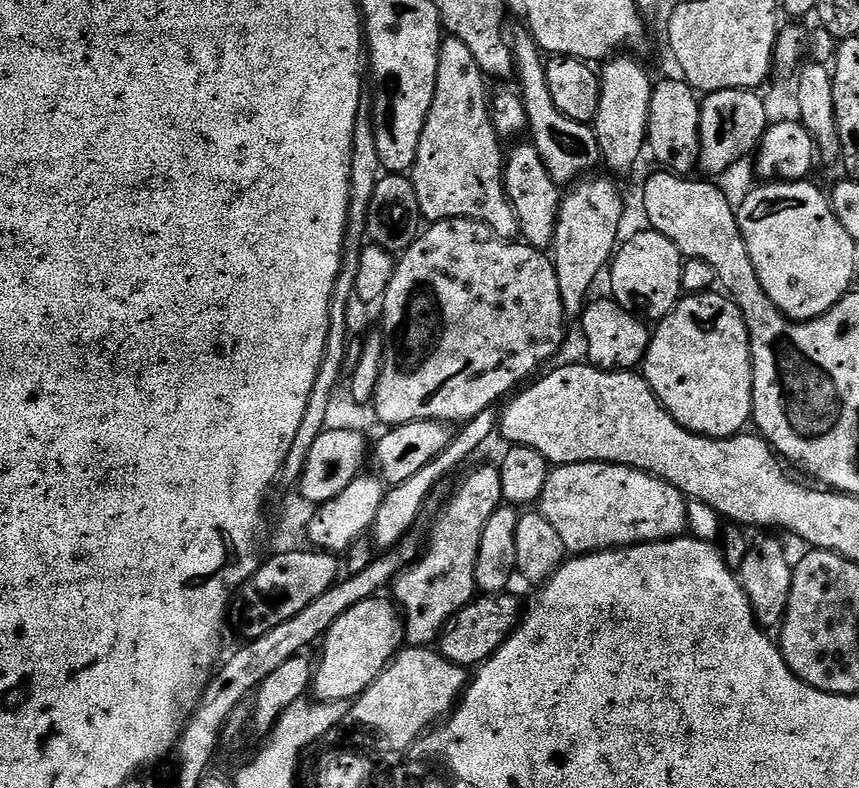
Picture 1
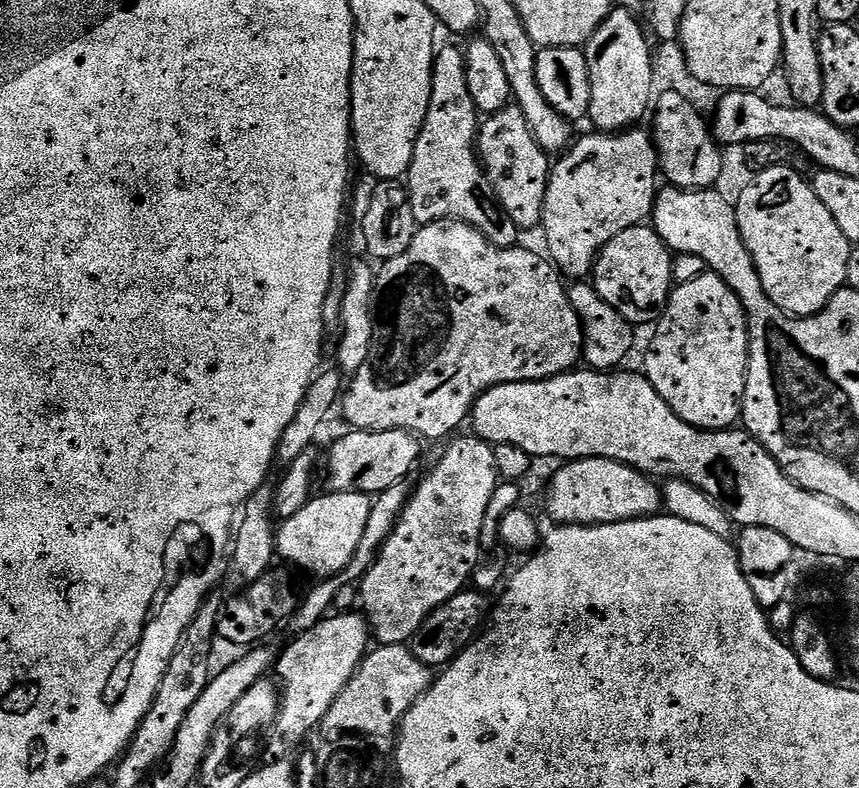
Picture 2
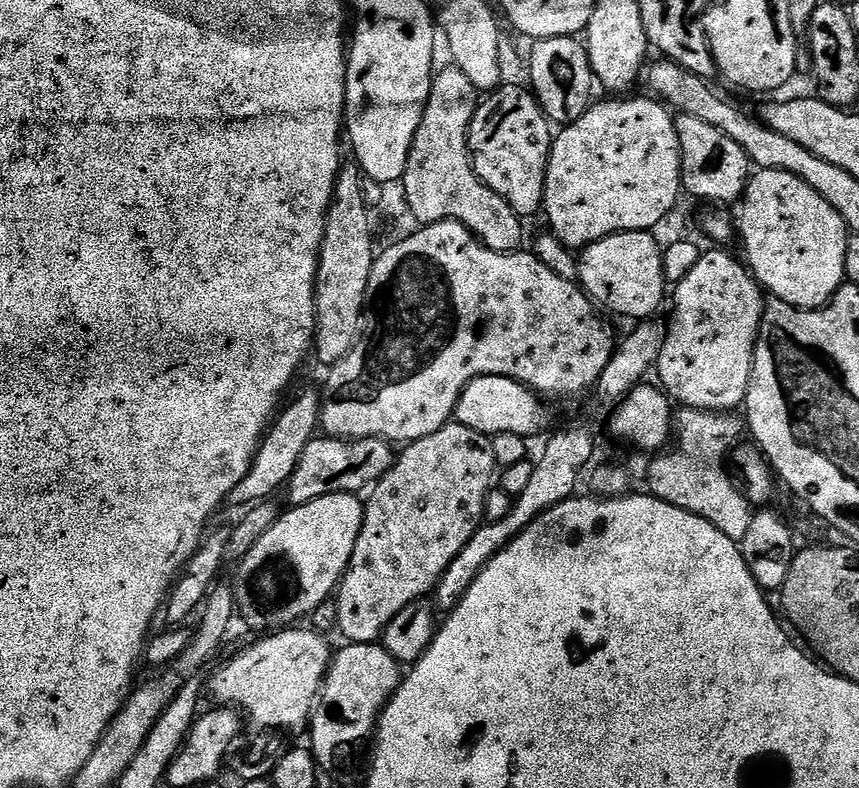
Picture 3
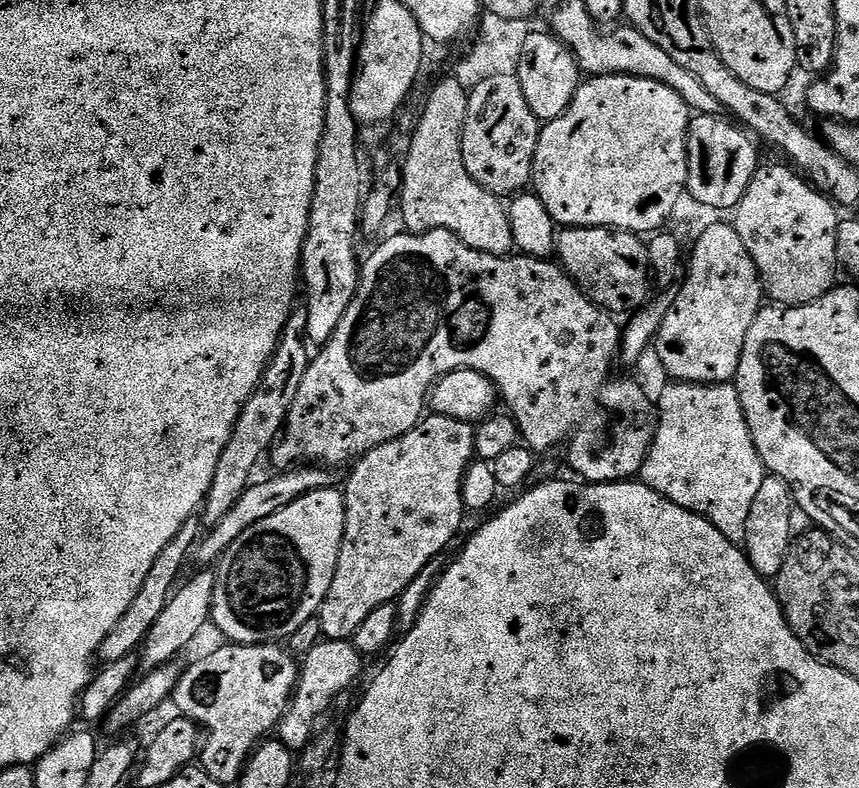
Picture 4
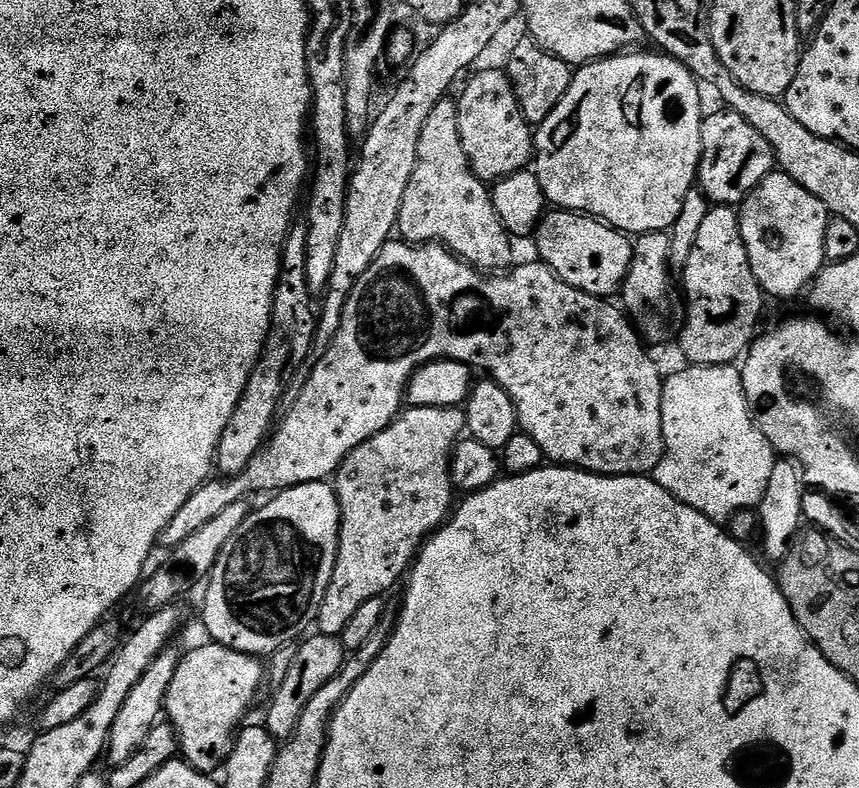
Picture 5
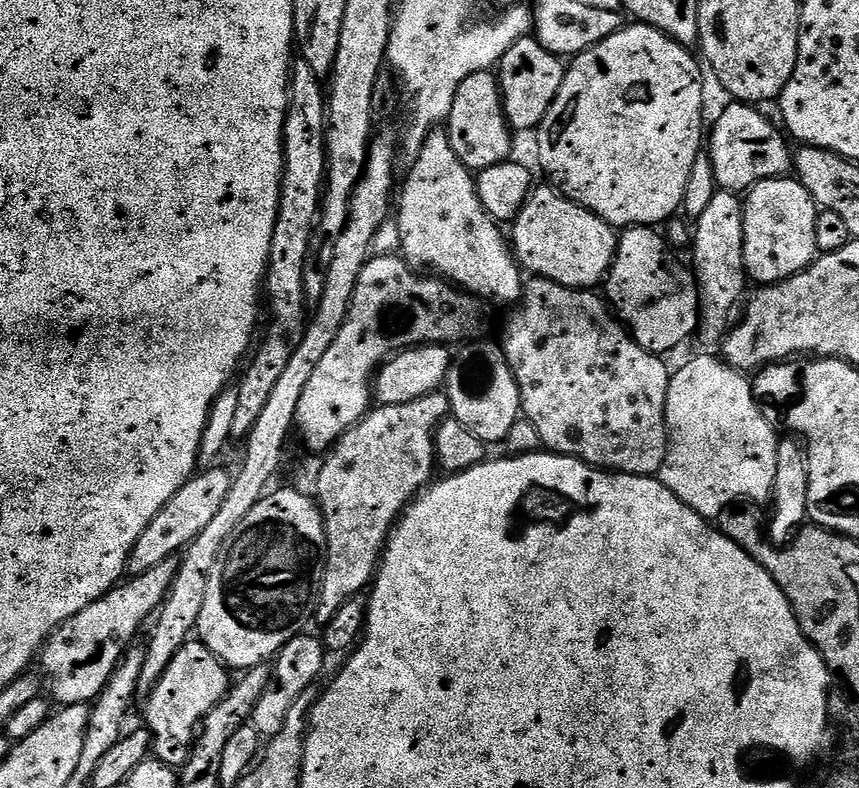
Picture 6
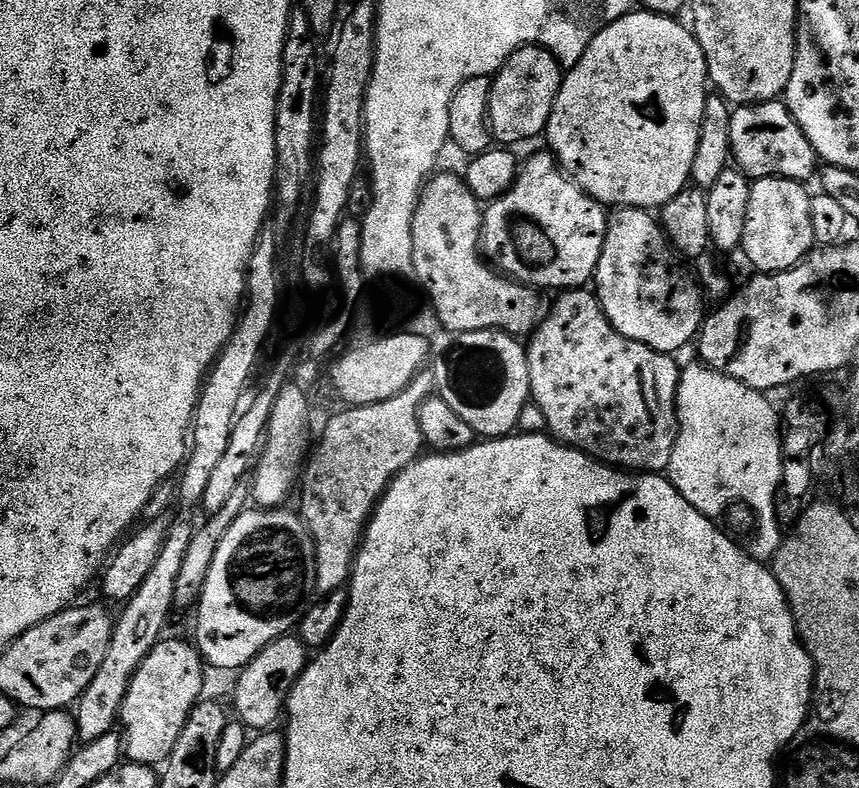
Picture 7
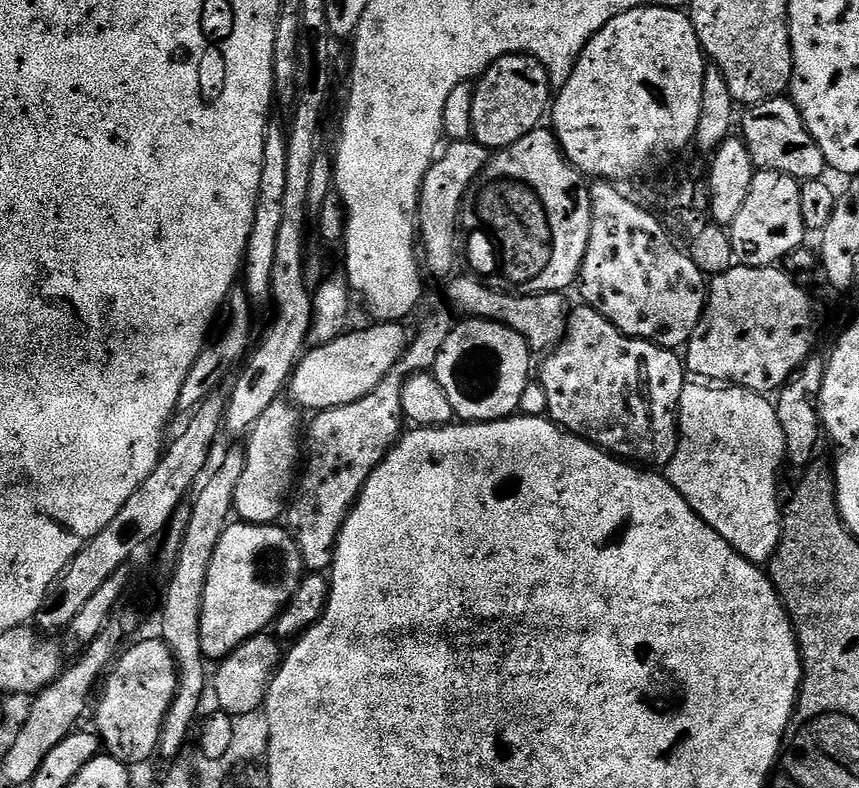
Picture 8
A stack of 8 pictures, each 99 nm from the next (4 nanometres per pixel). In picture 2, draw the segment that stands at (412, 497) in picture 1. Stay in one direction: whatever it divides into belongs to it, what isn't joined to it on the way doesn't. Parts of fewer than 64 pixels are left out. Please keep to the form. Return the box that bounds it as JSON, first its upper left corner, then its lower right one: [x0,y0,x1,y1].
[288,480,412,633]

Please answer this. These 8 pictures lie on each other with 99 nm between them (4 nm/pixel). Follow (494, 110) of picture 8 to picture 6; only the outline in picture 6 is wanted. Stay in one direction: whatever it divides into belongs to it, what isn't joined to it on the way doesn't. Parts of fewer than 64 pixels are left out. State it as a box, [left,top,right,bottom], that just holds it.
[498,35,566,133]

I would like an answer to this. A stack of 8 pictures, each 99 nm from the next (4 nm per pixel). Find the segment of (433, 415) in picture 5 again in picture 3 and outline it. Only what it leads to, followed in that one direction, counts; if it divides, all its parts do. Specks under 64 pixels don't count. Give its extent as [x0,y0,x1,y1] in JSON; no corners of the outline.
[335,422,497,644]

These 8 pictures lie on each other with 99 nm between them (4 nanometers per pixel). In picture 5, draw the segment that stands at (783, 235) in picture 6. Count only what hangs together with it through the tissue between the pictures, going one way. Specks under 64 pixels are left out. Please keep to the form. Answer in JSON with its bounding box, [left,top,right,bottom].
[739,170,830,300]

